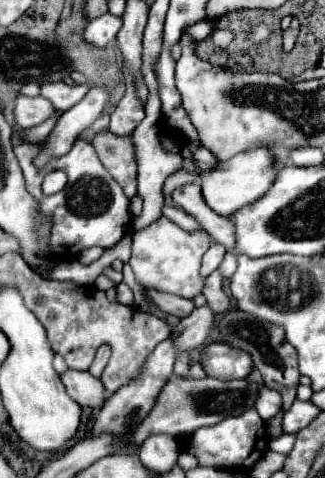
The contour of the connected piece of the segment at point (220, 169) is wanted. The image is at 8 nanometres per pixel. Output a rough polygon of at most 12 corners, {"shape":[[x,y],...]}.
{"shape":[[267,147],[203,173],[203,199],[219,215],[255,203],[275,181]]}

